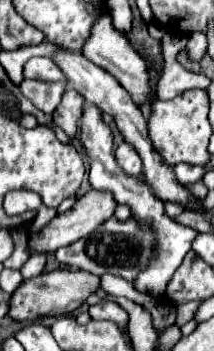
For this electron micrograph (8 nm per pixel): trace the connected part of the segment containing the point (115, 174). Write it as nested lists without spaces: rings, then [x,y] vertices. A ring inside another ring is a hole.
[[[94,105],[84,107],[84,115],[82,115],[82,123],[80,123],[80,141],[82,141],[82,145],[84,145],[84,149],[90,157],[90,183],[92,183],[92,187],[98,189],[98,191],[114,193],[114,199],[118,203],[124,203],[124,205],[130,207],[130,213],[132,213],[134,219],[138,219],[140,227],[150,227],[150,231],[154,235],[154,241],[156,241],[154,255],[152,255],[148,267],[138,273],[134,287],[140,293],[150,293],[154,297],[164,295],[166,285],[170,283],[172,275],[176,273],[176,267],[182,263],[184,255],[190,251],[190,243],[192,243],[196,231],[172,221],[164,211],[164,203],[158,197],[152,195],[150,187],[146,187],[146,183],[142,179],[126,175],[122,171],[122,167],[118,165],[118,161],[114,157],[112,131],[110,131],[108,125],[104,125],[102,111]]]

